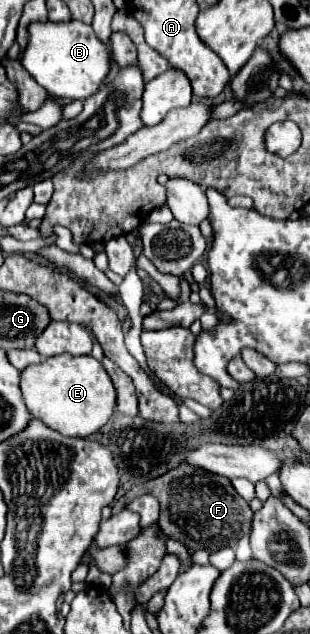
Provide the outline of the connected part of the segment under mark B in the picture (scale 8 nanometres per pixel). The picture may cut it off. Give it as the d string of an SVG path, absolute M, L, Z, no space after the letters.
M80 21L66 23L32 23L28 27L30 41L24 51L24 69L54 97L88 99L104 83L110 71L110 51L94 35L92 27Z

